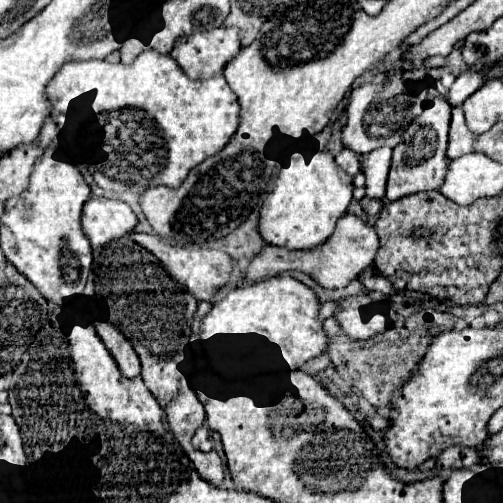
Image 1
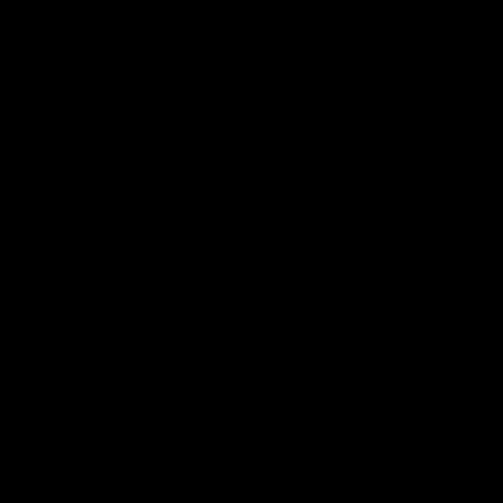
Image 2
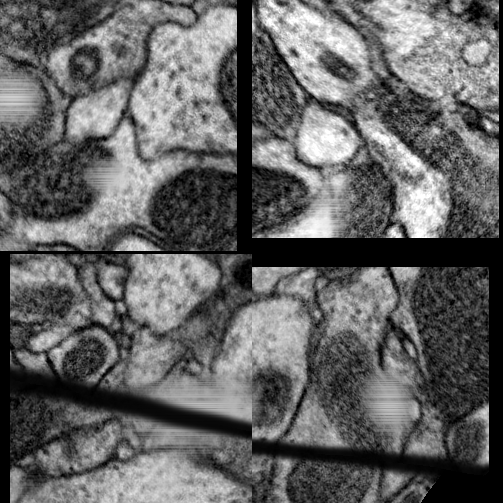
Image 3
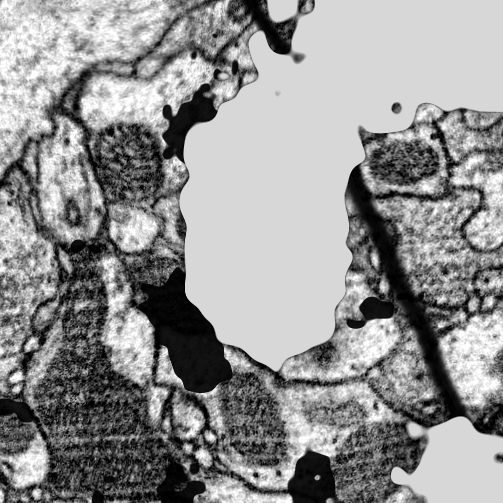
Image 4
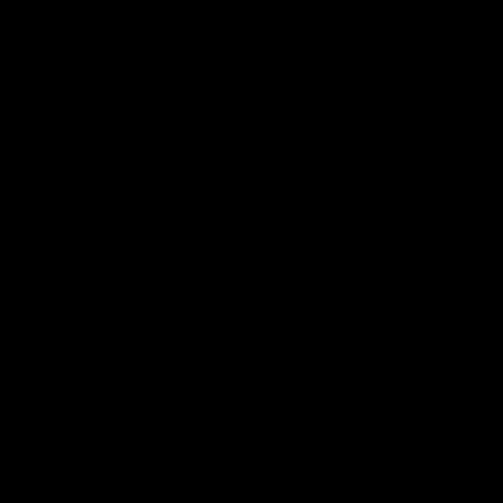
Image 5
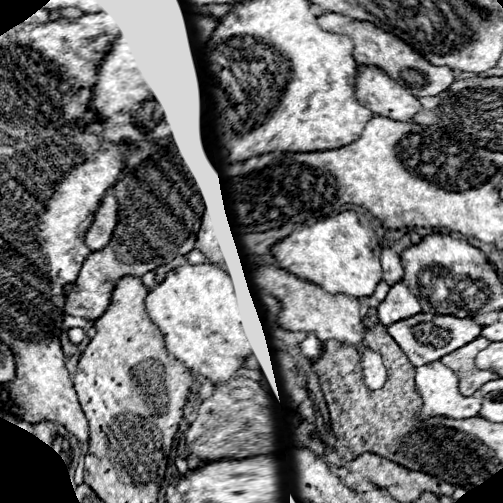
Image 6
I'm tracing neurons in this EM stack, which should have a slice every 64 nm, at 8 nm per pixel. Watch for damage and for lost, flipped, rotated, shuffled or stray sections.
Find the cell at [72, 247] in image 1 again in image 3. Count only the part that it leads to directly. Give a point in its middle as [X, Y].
[318, 52]

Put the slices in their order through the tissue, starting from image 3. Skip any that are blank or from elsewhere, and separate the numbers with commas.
3, 4, 6, 1

